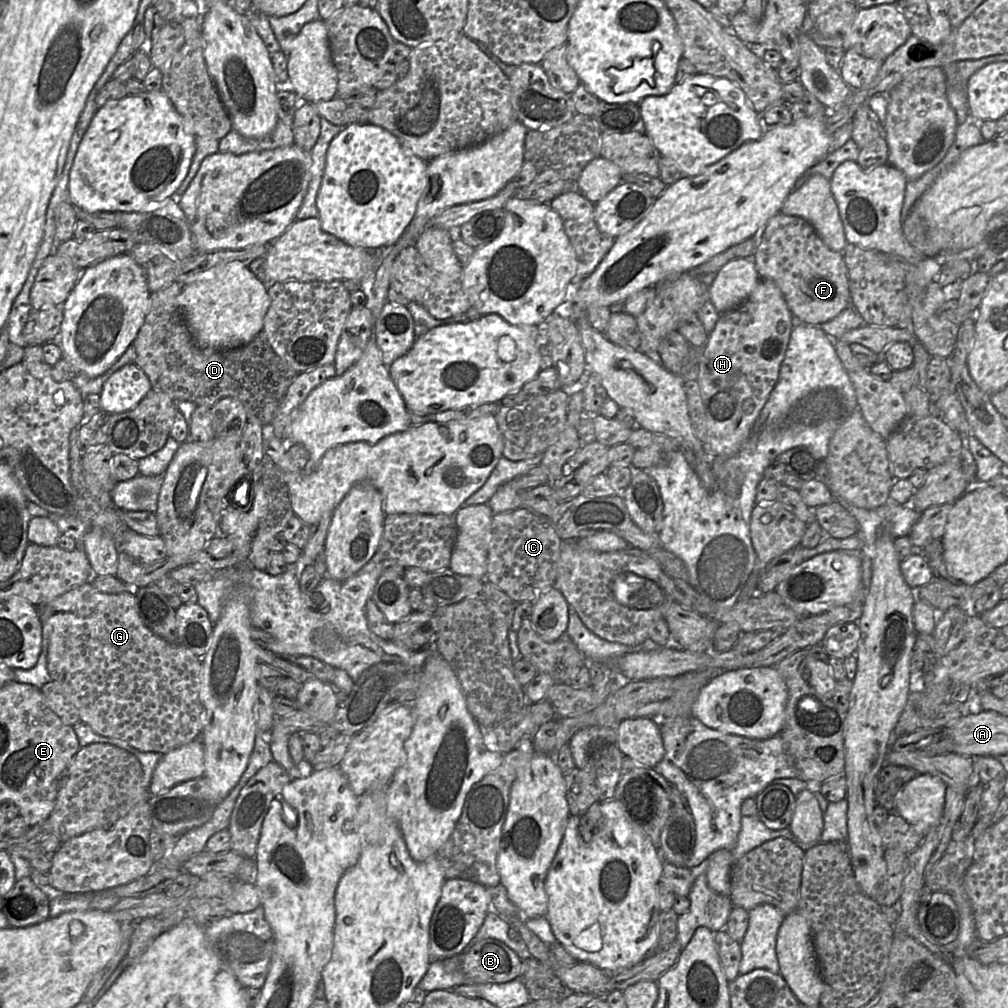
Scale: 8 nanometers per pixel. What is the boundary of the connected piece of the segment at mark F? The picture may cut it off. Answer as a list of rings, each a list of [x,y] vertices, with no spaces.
[[[781,212],[772,217],[753,255],[753,261],[760,277],[771,279],[779,287],[797,322],[821,325],[851,306],[848,269],[843,254],[829,249],[814,227],[801,217]]]

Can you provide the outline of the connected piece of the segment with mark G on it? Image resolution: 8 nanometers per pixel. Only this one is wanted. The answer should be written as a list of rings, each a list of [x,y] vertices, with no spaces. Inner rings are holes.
[[[85,583],[47,604],[34,606],[38,609],[42,626],[45,627],[45,624],[51,626],[47,659],[51,680],[61,685],[65,696],[77,708],[80,720],[90,726],[94,732],[123,740],[139,751],[160,754],[165,754],[199,738],[202,730],[202,705],[200,702],[202,658],[180,643],[163,640],[145,626],[139,614],[134,588],[119,594],[107,594],[98,591],[90,583]]]

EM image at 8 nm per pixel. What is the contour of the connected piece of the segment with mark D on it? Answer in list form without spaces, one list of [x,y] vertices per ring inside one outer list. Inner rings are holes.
[[[174,281],[164,289],[151,293],[149,312],[133,342],[136,352],[134,363],[148,376],[153,390],[167,394],[174,401],[187,400],[211,407],[224,397],[233,397],[243,403],[248,420],[259,421],[262,426],[270,425],[298,373],[275,353],[263,330],[248,344],[234,349],[213,350],[198,346],[178,304],[184,286]]]

